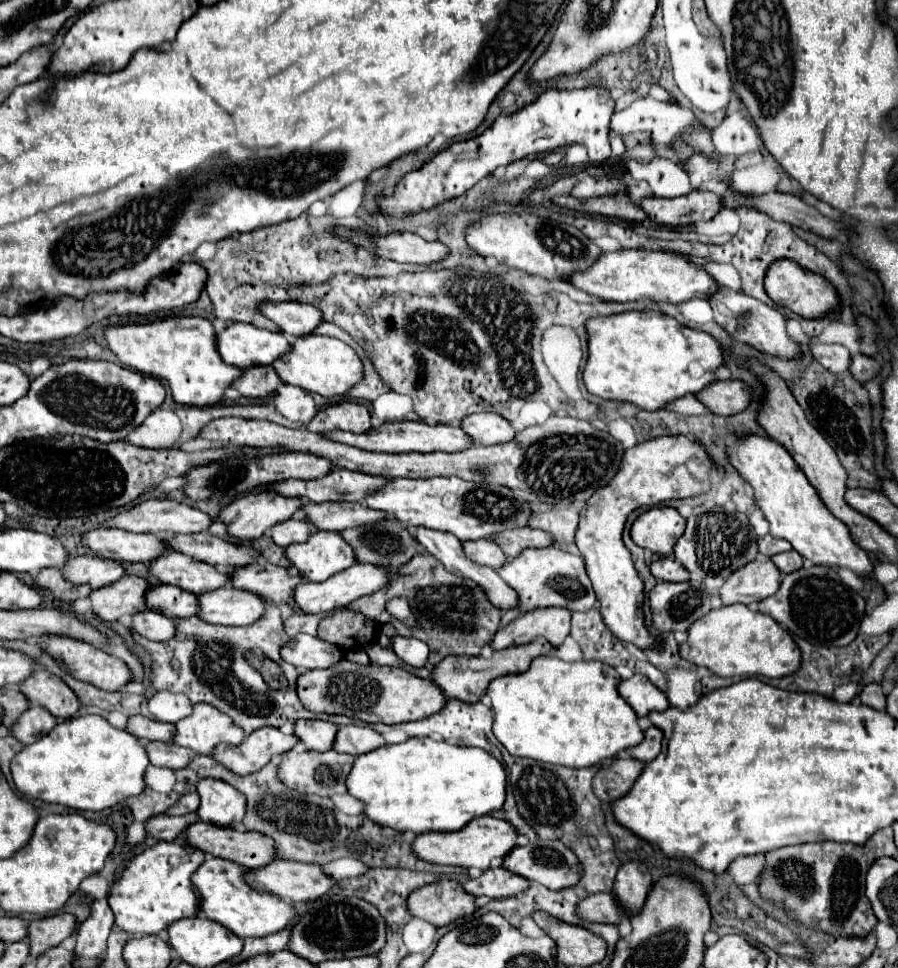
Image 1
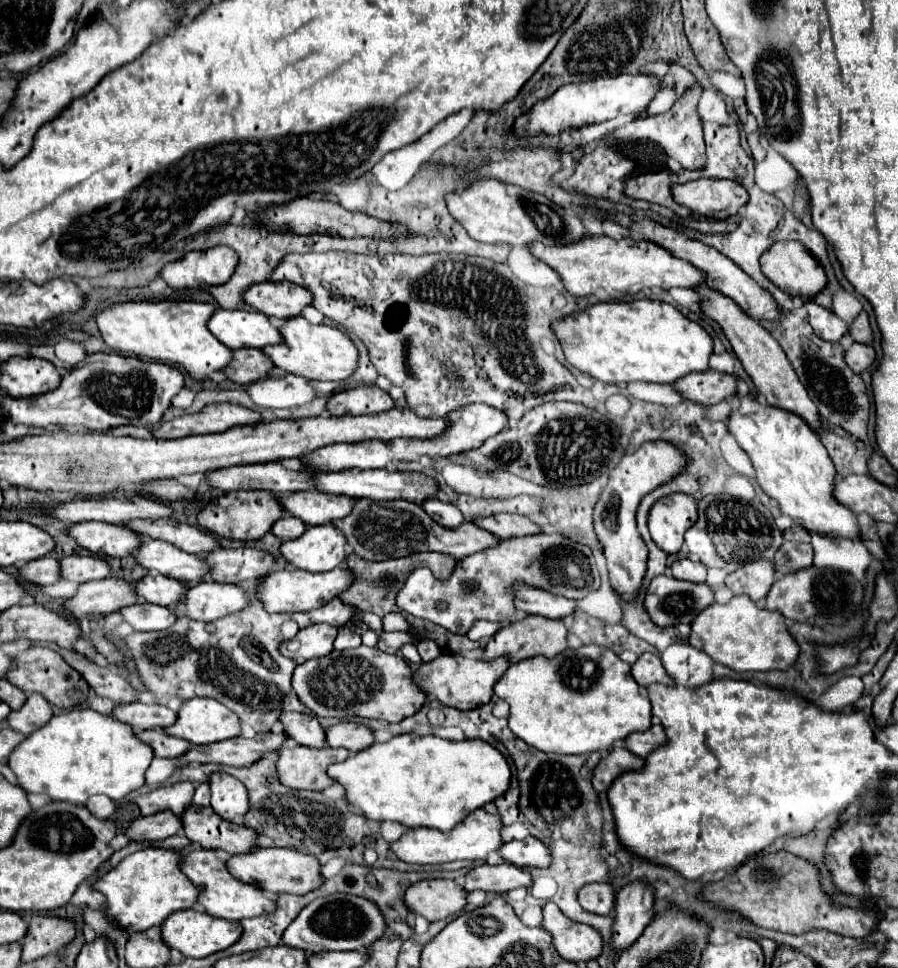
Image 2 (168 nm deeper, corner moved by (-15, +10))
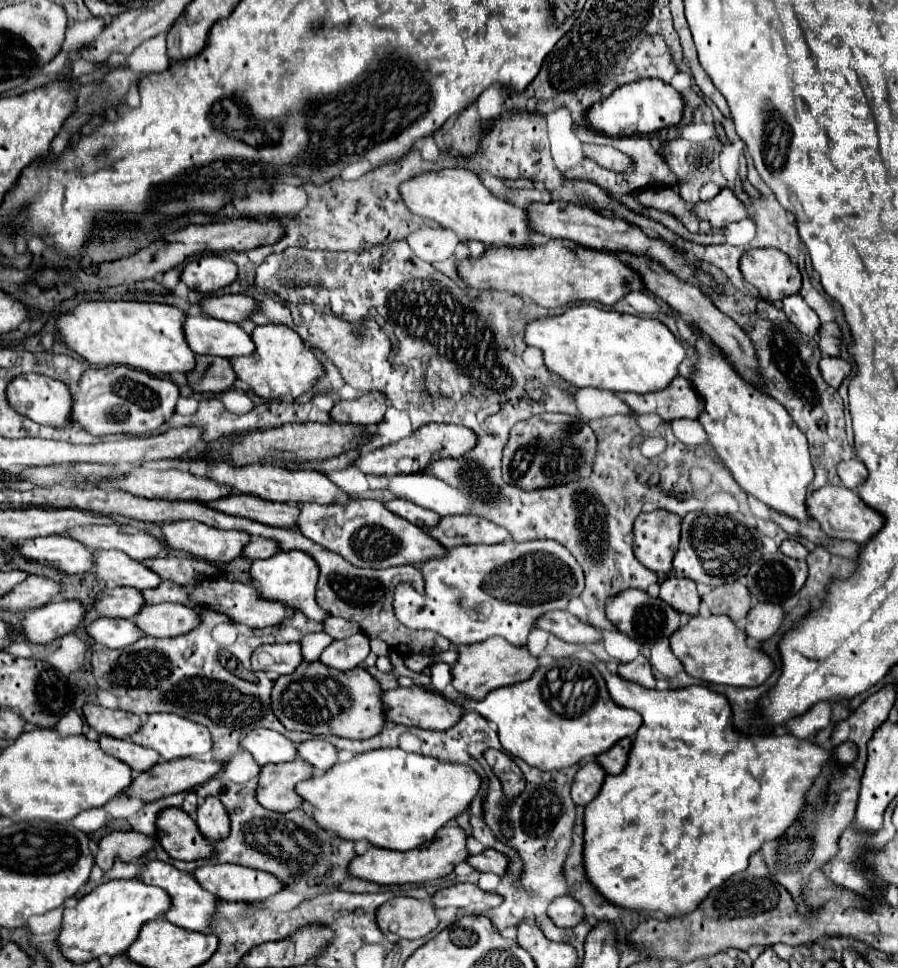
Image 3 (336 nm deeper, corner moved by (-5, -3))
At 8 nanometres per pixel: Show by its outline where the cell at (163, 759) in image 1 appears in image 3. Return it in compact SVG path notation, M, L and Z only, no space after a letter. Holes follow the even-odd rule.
M100 735L98 743L106 755L120 759L122 763L126 763L130 769L134 769L138 773L148 771L160 759L160 755L154 749L134 745L128 739L112 739L108 735Z

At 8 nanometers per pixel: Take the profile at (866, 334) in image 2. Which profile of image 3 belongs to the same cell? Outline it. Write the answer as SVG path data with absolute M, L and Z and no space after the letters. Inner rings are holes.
M834 321L822 323L818 329L818 347L822 355L828 357L838 357L840 355L840 343L842 343L842 333Z

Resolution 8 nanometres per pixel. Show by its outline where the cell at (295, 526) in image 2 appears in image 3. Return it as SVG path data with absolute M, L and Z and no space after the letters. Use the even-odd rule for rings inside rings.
M252 537L248 541L248 545L244 547L242 555L246 559L268 559L272 555L276 555L280 549L278 549L278 543L272 541L272 539L264 539L264 537Z

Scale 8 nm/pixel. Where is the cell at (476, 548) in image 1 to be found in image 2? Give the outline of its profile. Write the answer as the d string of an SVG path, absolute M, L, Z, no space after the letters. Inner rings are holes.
M362 498L350 516L334 522L346 536L348 548L362 560L368 562L382 562L392 558L404 558L416 552L442 552L454 558L466 558L480 550L488 550L500 542L500 538L488 534L484 528L476 526L474 522L462 522L456 530L448 530L438 526L422 508L404 502L404 500L368 500Z

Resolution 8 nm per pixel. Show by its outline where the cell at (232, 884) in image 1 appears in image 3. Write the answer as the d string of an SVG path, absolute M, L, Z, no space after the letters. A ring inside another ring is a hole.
M148 861L142 871L138 873L138 879L144 881L146 885L156 885L156 887L162 887L170 899L172 899L172 907L166 911L166 919L182 929L188 929L188 931L202 931L210 925L212 921L212 913L216 909L216 897L210 895L208 891L204 891L196 879L190 875L190 873L184 873L184 871L178 871L176 867L172 867L170 863L164 863L164 861Z

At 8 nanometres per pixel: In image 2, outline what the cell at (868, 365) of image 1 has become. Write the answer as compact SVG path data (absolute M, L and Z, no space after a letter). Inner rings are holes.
M854 342L848 350L846 350L846 362L848 366L856 372L856 374L862 374L864 370L872 368L874 364L874 348L868 346L868 344L858 344Z

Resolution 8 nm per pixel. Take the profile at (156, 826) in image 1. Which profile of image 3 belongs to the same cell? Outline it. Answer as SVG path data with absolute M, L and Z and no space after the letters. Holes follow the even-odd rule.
M114 831L102 837L98 843L98 853L94 857L96 865L102 871L108 871L116 859L120 861L136 861L146 851L150 851L156 845L154 837L146 837L136 831Z

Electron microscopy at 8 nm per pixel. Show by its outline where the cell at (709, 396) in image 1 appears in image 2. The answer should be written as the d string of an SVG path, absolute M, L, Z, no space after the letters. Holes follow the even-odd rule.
M706 370L706 372L692 372L680 380L676 380L672 386L682 392L688 400L712 406L728 396L738 394L738 376L726 374L718 370Z

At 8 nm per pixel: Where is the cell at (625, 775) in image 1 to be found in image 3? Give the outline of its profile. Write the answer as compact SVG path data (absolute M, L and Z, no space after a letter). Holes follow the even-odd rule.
M590 761L584 767L580 767L570 787L570 795L574 803L578 806L586 806L590 803L598 795L604 777L606 773L596 761Z

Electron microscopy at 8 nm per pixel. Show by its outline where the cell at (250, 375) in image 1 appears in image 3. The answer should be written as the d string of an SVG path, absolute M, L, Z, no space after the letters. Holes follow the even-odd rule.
M196 355L196 367L186 373L186 381L198 393L222 393L232 387L236 375L228 359Z

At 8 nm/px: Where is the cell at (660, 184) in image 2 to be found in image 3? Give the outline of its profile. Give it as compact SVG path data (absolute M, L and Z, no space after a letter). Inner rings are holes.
M648 187L648 189L640 191L636 197L646 207L668 211L668 213L680 217L680 221L684 223L684 227L690 233L698 231L698 223L700 223L698 215L694 215L694 211L690 211L690 207L684 203L684 199L678 195L676 189L672 189L672 187Z

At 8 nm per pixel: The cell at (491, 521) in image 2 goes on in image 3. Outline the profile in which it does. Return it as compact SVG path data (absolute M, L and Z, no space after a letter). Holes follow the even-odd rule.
M448 515L438 521L434 527L422 527L432 539L438 539L444 547L470 545L470 543L502 543L508 541L510 535L496 523L476 517L476 515Z

